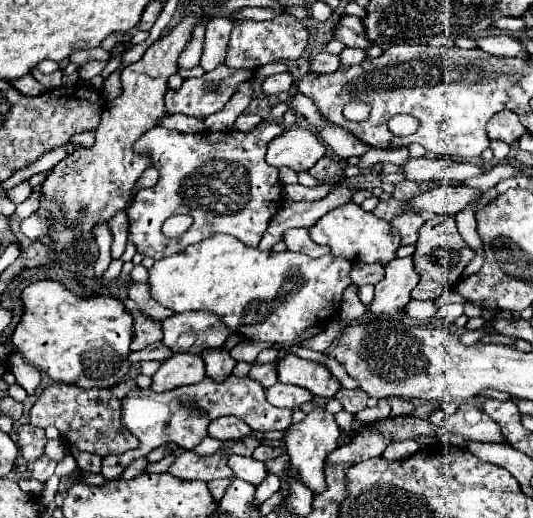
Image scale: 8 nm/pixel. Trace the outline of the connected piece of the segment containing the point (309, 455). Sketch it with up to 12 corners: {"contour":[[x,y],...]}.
{"contour":[[314,408],[290,426],[286,452],[314,494],[326,490],[324,458],[340,434],[334,416]]}

